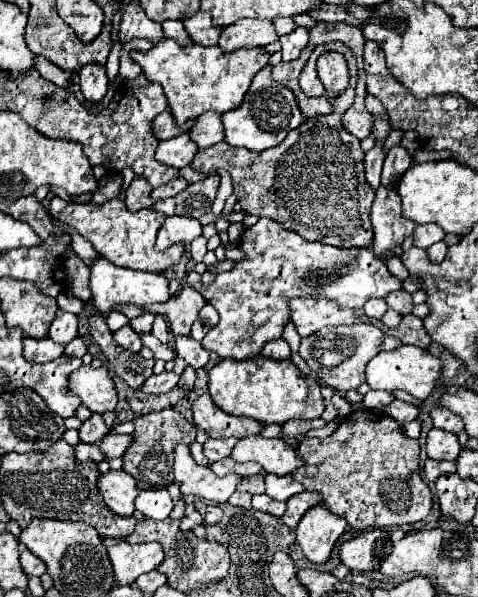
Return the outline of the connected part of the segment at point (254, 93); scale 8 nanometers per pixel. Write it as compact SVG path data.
M266 65L264 69L256 73L248 93L244 95L242 105L222 115L226 143L230 143L232 147L246 147L252 151L264 151L264 149L270 149L282 143L288 131L298 127L302 121L304 117L300 117L300 109L298 109L294 91L290 91L288 87L272 79L270 65Z

